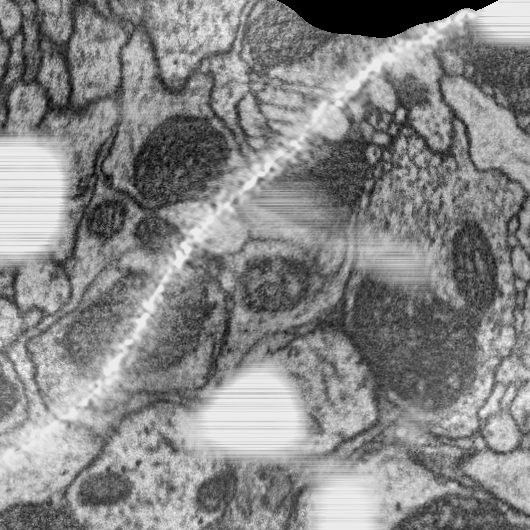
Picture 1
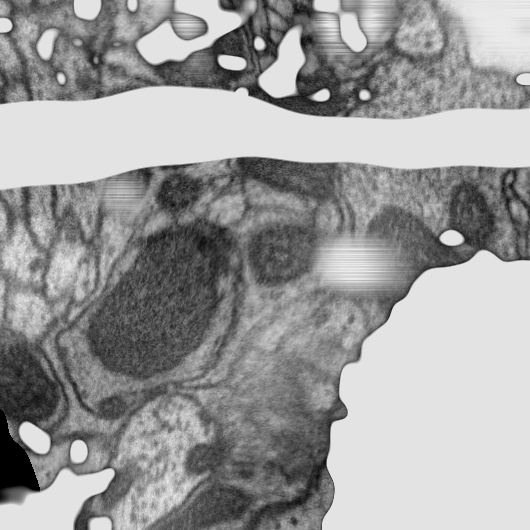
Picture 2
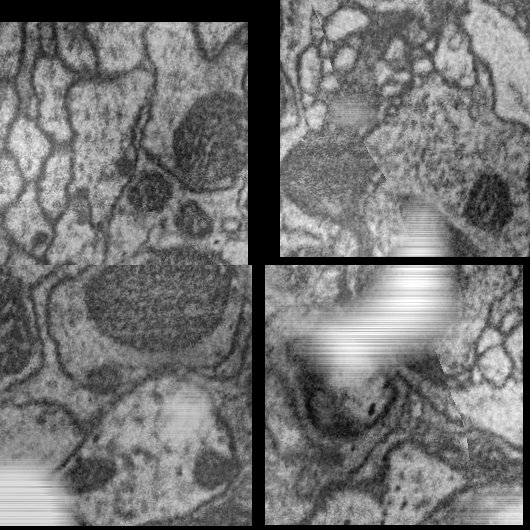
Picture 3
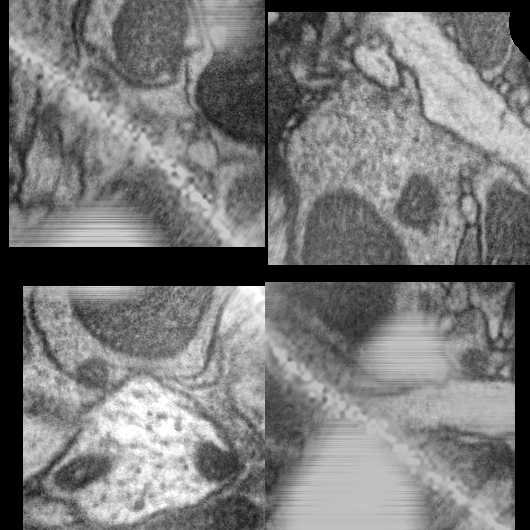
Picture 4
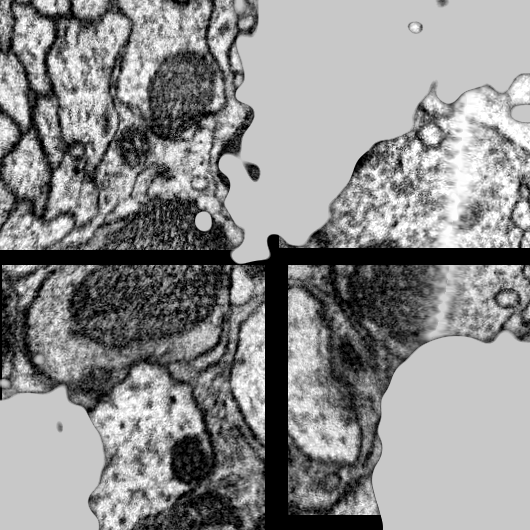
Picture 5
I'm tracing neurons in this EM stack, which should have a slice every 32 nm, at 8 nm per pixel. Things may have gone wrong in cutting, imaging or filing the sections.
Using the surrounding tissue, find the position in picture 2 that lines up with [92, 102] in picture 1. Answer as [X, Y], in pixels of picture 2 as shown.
[63, 5]

